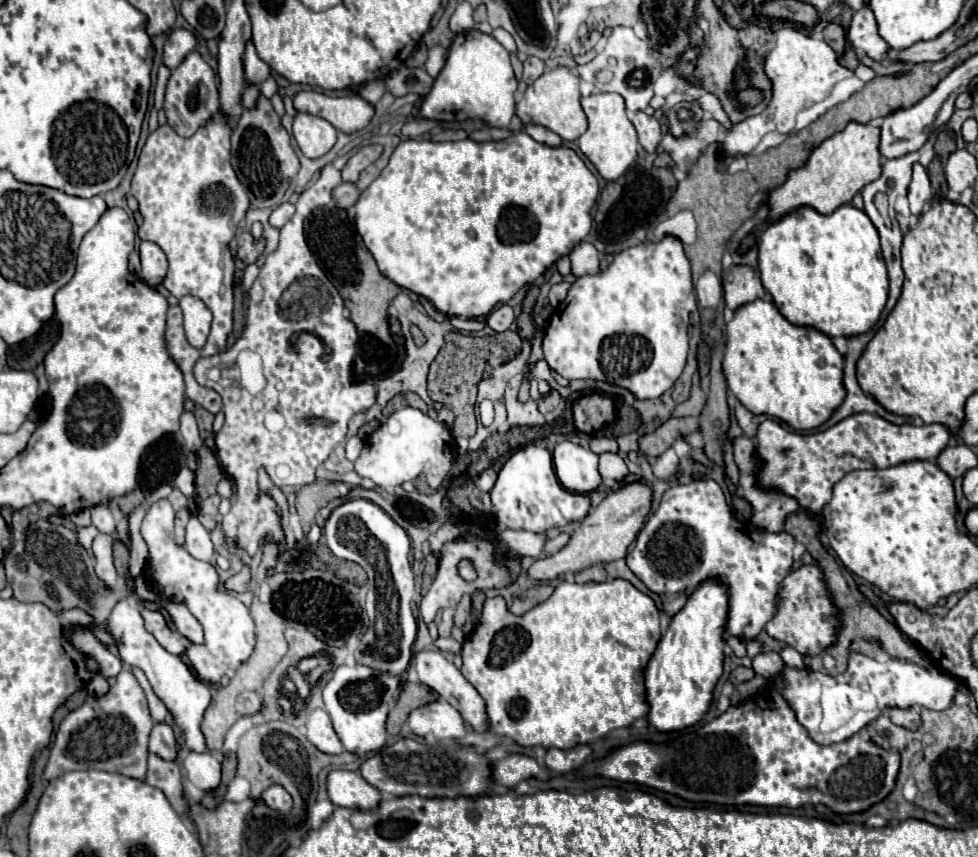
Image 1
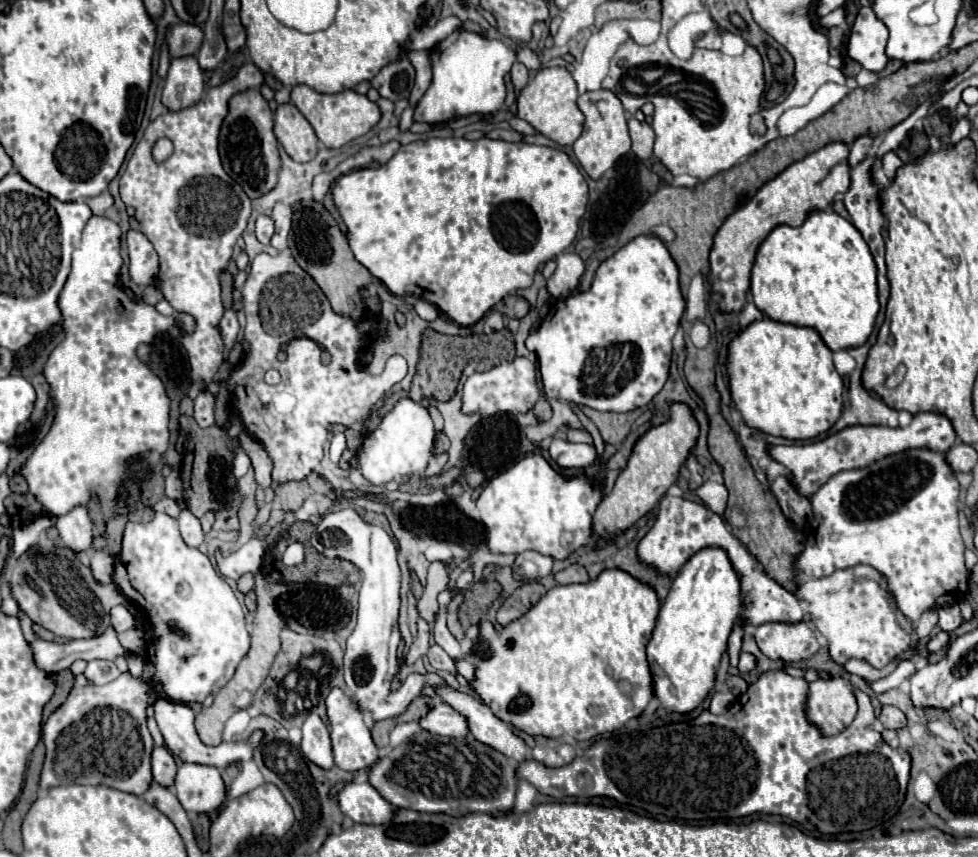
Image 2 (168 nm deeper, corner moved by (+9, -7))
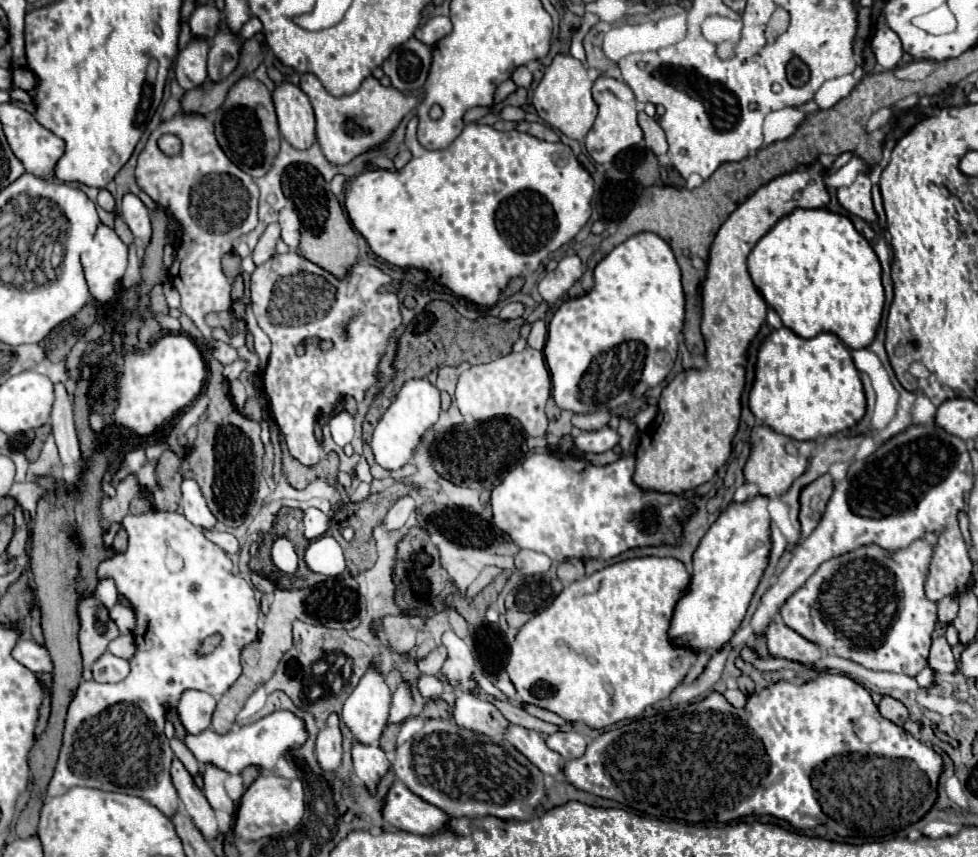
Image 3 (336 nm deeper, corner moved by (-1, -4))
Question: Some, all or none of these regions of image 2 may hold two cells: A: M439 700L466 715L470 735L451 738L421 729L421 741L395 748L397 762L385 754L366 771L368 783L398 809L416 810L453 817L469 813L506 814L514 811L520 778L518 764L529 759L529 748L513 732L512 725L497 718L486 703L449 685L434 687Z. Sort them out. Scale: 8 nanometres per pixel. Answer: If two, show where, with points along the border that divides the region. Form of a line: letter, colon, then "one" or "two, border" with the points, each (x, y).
A: two, border (470, 735), (494, 747), (517, 765)

